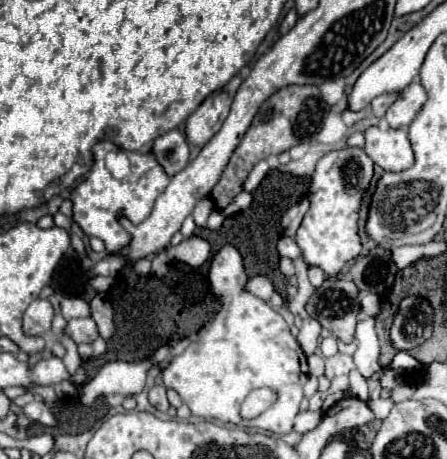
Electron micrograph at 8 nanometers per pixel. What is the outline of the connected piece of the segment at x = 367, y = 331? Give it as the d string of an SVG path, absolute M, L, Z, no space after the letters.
M367 317L357 323L357 351L355 351L355 365L361 371L365 379L369 379L375 371L383 371L379 367L379 343L377 343L377 333L375 333L375 319Z

